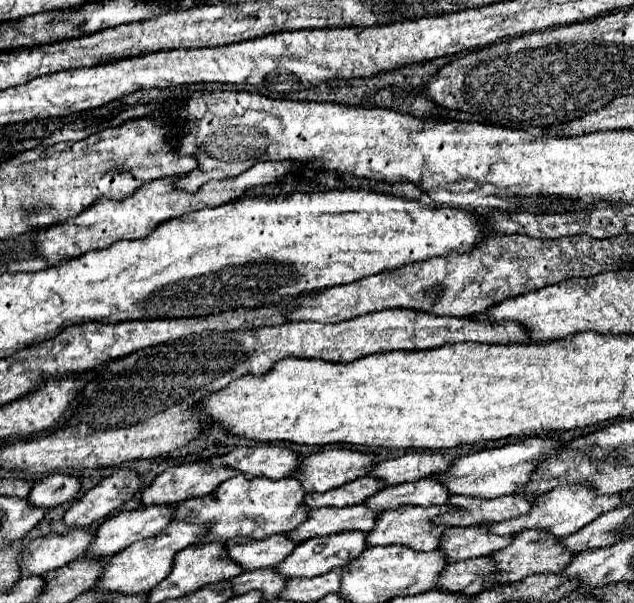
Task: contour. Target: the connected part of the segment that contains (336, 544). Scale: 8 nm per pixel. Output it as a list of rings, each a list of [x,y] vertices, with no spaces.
[[[347,530],[341,534],[333,534],[333,536],[323,536],[323,538],[309,538],[303,544],[299,544],[295,548],[295,552],[291,552],[289,558],[285,558],[277,570],[281,570],[281,574],[289,574],[291,578],[295,576],[321,576],[331,568],[345,568],[347,564],[351,564],[363,550],[367,550],[367,532],[361,530]]]

